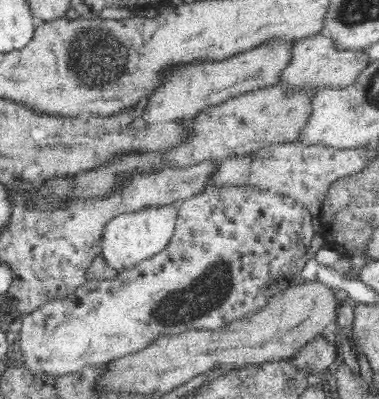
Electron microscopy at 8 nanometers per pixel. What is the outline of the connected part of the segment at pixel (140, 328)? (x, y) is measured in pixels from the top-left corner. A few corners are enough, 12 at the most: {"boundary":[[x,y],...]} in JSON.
{"boundary":[[210,184],[164,250],[46,302],[19,363],[60,376],[217,329],[307,272],[314,215]]}

